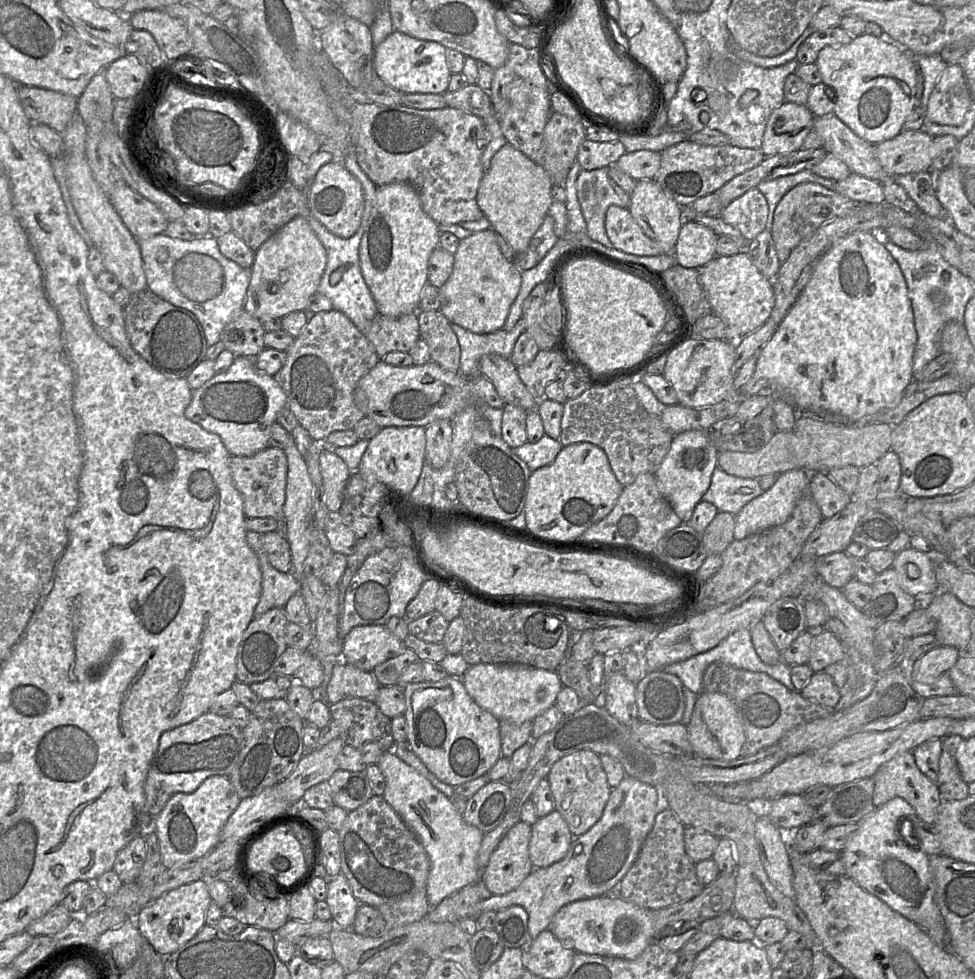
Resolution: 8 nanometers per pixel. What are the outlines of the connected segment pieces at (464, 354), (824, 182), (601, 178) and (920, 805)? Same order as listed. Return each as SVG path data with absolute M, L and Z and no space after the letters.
M521 317L510 331L503 329L493 333L477 334L455 323L451 323L461 350L460 375L467 380L479 377L480 359L487 354L497 354L510 358L518 337L526 331L526 322Z
M804 169L795 174L781 176L770 181L762 181L756 187L765 196L768 203L766 229L772 233L774 211L782 197L793 187L801 183L817 183L830 190L835 190L837 182L815 174L811 169Z
M607 168L582 170L576 181L576 188L588 236L608 248L614 248L605 230L605 215L609 206L624 207L624 202L609 180Z
M912 751L898 754L882 764L872 778L874 780L873 804L875 808L884 805L895 797L901 797L915 809L917 817L927 824L934 825L943 800L937 784L918 768Z

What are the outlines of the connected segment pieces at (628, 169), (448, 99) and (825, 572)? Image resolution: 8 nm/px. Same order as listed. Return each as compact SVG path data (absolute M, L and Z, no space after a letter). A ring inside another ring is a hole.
M638 150L626 152L615 163L635 180L653 180L660 168L661 152Z
M467 84L460 90L446 91L442 95L448 107L458 108L479 117L491 113L490 95L477 84Z
M834 552L816 560L819 577L828 585L843 589L855 578L853 558L846 552Z

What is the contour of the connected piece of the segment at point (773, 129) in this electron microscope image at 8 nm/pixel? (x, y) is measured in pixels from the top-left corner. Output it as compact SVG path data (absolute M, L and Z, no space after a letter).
M783 102L768 119L760 150L767 157L801 149L814 118L806 105Z

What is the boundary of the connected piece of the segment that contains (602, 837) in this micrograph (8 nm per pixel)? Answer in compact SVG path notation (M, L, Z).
M625 777L620 784L613 788L610 793L610 797L608 802L604 808L603 814L601 818L584 834L573 837L573 841L568 849L566 856L561 859L560 861L546 867L546 868L537 868L533 869L533 871L528 875L528 877L514 890L511 892L504 894L504 895L491 895L488 899L481 899L477 904L477 915L483 911L495 911L498 912L502 909L511 907L511 906L521 906L525 909L528 914L528 930L531 936L531 939L535 939L542 931L549 930L551 921L553 916L558 912L558 910L565 906L568 903L573 901L582 900L582 899L589 899L599 896L604 896L616 890L616 885L618 885L619 881L625 876L625 874L629 871L632 867L633 863L635 862L640 849L645 841L646 837L650 833L651 829L653 828L656 815L664 808L664 801L661 790L658 787L643 783L635 778L632 777Z

